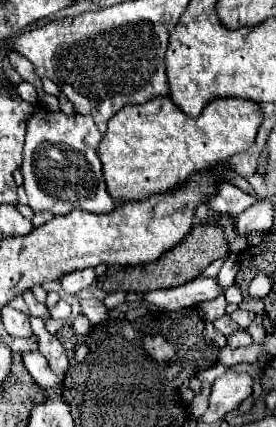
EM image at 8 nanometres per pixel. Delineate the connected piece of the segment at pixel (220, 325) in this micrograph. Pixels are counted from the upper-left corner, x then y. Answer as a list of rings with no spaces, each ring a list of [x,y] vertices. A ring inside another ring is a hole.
[[[225,313],[223,317],[219,317],[219,319],[215,319],[215,321],[213,321],[213,325],[215,325],[215,327],[217,327],[225,337],[229,337],[233,331],[237,331],[237,329],[239,329],[239,327],[229,319],[229,315],[227,315],[227,313]]]

